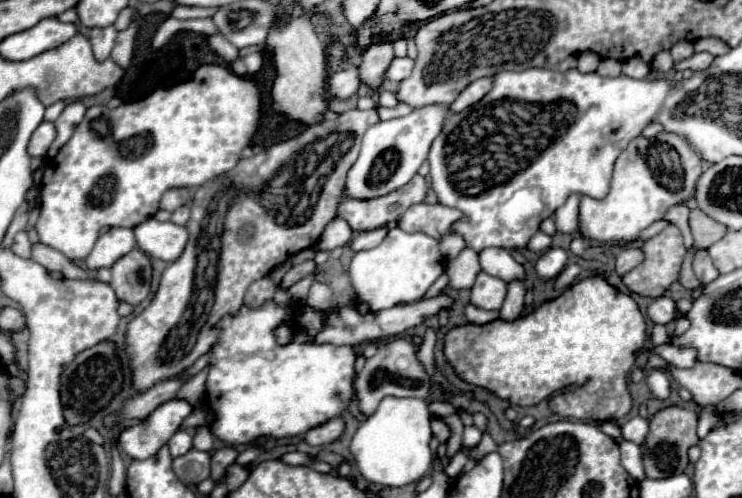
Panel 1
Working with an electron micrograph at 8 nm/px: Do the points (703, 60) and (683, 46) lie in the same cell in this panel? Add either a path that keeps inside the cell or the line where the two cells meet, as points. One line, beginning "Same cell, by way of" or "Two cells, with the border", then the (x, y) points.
Two cells, with the border (675, 62), (683, 61), (684, 59), (689, 59), (695, 52)

